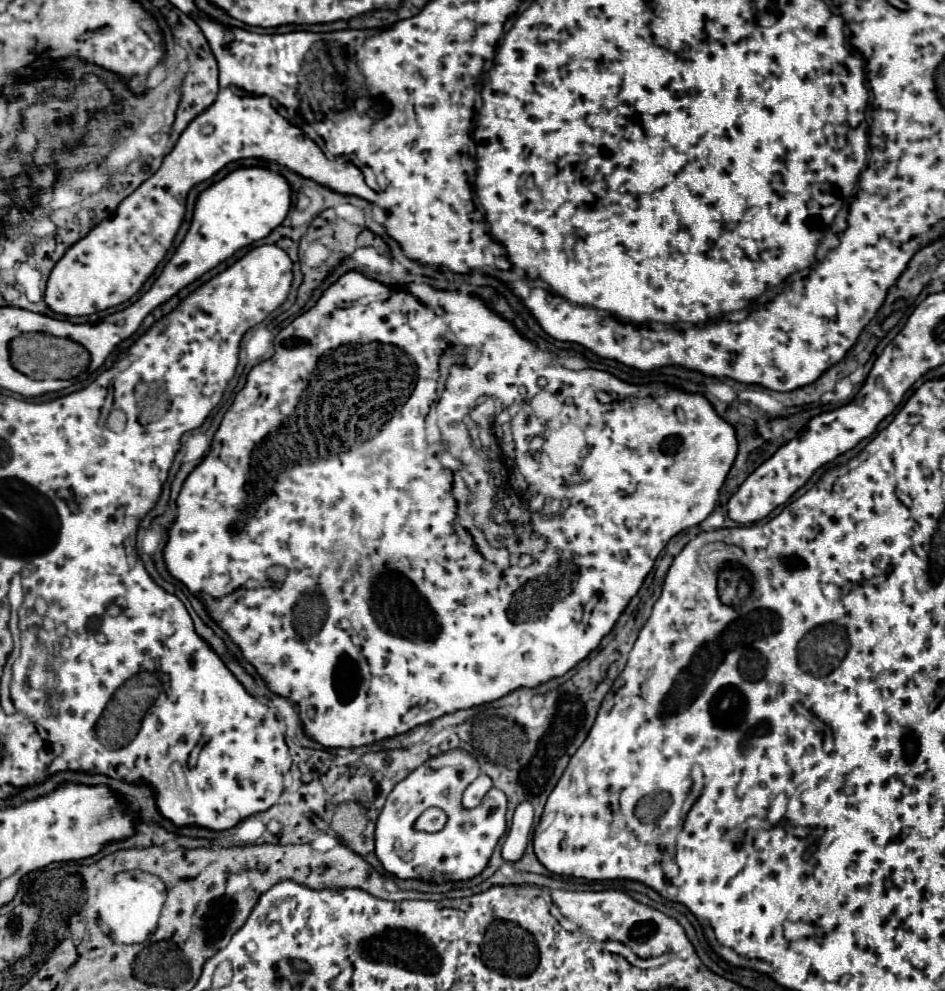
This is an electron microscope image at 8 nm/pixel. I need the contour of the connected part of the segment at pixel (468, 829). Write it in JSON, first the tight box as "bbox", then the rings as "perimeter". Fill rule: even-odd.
{"bbox":[374,749,502,883],"perimeter":[[[452,749],[452,751],[446,751],[442,755],[428,759],[424,765],[420,765],[416,771],[412,771],[406,779],[402,779],[392,789],[392,793],[386,799],[384,809],[378,815],[376,831],[374,831],[376,857],[390,875],[394,875],[398,879],[420,879],[422,877],[424,881],[440,883],[444,881],[468,881],[482,873],[482,869],[486,867],[498,839],[502,837],[502,791],[492,787],[484,795],[484,799],[478,807],[464,809],[462,807],[462,793],[478,775],[480,775],[478,761],[470,753],[462,751],[462,749]],[[430,807],[438,807],[446,813],[448,821],[446,821],[444,829],[436,831],[436,833],[424,833],[424,831],[414,829],[416,819]]]}

